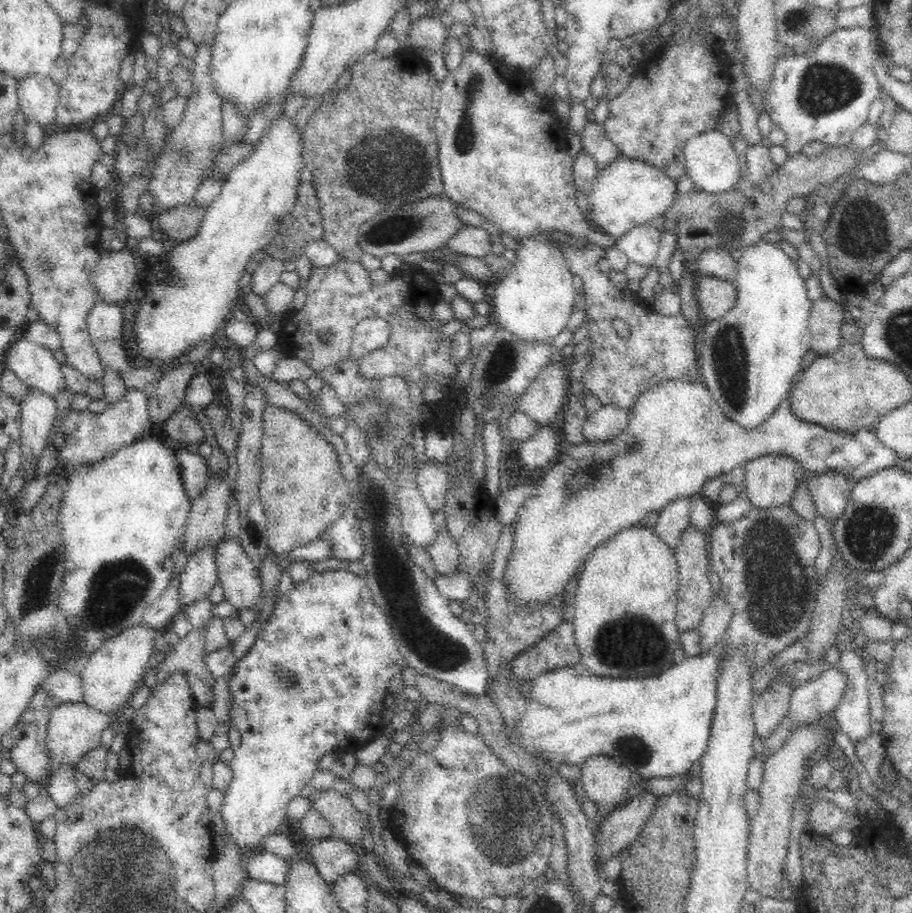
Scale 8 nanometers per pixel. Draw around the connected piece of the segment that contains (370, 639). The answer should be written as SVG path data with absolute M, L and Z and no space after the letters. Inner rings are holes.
M328 570L312 574L306 582L293 583L292 588L280 595L275 602L275 608L266 615L265 625L262 627L260 640L254 642L245 655L237 659L234 668L229 673L228 690L230 693L229 712L231 714L231 727L240 734L240 744L233 750L234 756L229 764L232 769L232 781L224 795L224 807L222 807L222 819L226 823L228 833L236 841L239 848L256 846L270 836L270 833L277 833L282 826L288 809L294 798L300 796L302 788L309 785L314 773L317 771L320 760L327 753L344 753L362 750L370 742L381 734L382 727L388 719L387 707L389 704L388 686L396 674L401 673L404 668L410 667L410 663L400 653L391 629L389 619L379 609L366 581L349 573L348 571Z

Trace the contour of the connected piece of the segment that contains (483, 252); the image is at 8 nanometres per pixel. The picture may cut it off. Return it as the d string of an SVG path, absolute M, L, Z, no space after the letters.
M468 226L464 230L460 230L454 238L450 238L448 247L461 255L468 255L474 258L484 258L488 254L493 254L492 243L495 239L492 238L489 231L474 226Z

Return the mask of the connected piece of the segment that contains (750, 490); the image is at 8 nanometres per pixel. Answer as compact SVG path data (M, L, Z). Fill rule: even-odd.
M766 454L744 464L742 492L751 508L771 509L786 505L804 471L788 456Z

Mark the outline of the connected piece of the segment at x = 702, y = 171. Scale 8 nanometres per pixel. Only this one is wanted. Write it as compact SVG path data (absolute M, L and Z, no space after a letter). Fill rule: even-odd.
M709 131L693 137L684 148L687 175L692 179L696 189L720 194L729 191L743 172L743 158L736 153L731 138L720 131Z

